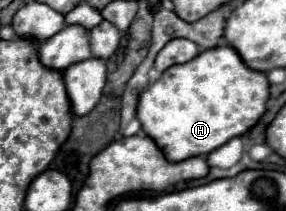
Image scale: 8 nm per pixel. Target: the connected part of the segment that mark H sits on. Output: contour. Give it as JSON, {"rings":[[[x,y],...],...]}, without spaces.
{"rings":[[[214,47],[198,53],[192,61],[184,65],[172,65],[172,69],[166,69],[156,83],[152,83],[148,89],[144,89],[144,93],[140,93],[136,117],[142,123],[142,131],[152,137],[156,145],[160,145],[164,157],[176,163],[196,155],[208,155],[232,137],[244,135],[250,127],[258,123],[258,119],[266,111],[268,97],[270,83],[266,79],[266,73],[248,69],[232,47]]]}

